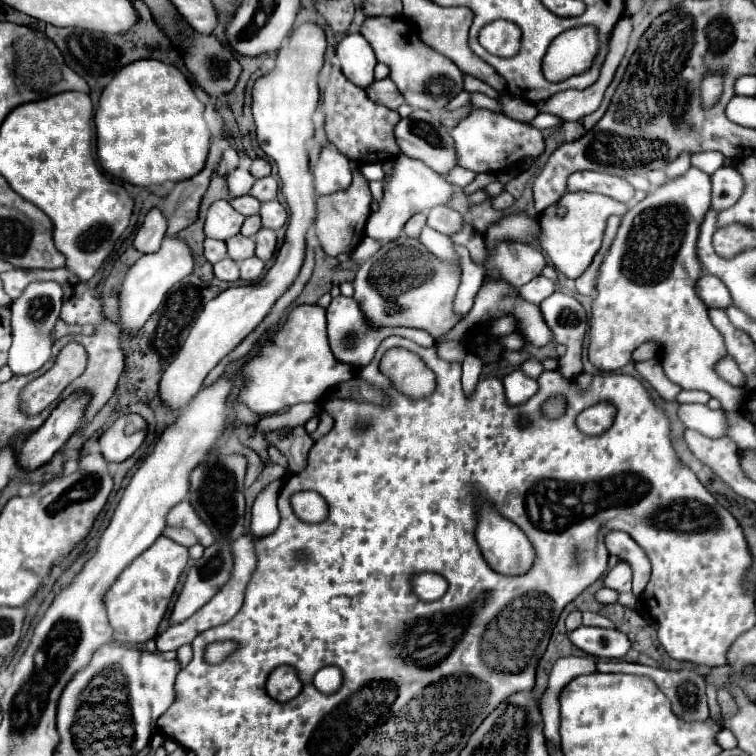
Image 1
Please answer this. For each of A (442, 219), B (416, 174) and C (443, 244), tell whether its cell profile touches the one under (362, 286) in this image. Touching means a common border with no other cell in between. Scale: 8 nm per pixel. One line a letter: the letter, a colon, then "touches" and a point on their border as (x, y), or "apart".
A: apart
B: touches (392, 240)
C: touches (435, 253)

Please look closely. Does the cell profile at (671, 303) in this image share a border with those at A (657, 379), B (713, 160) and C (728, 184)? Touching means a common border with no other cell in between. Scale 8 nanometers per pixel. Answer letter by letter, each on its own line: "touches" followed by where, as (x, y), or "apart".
A: touches (667, 375)
B: touches (701, 170)
C: touches (710, 192)

